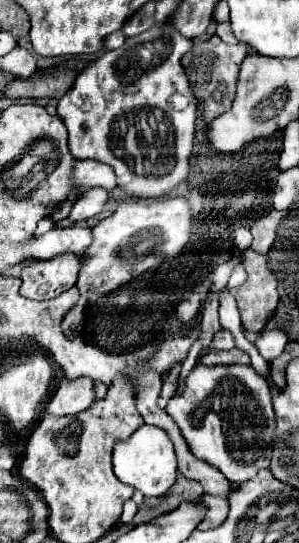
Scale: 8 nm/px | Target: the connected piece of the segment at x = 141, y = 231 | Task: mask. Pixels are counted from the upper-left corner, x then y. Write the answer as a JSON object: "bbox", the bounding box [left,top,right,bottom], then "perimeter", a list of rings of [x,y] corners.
{"bbox":[61,197,191,339],"perimeter":[[[183,197],[177,199],[165,199],[155,201],[149,205],[143,203],[123,203],[119,211],[109,215],[107,219],[99,221],[93,227],[93,241],[83,251],[83,265],[79,271],[79,293],[81,299],[75,307],[71,307],[61,321],[61,331],[67,339],[75,339],[83,331],[83,313],[89,303],[95,303],[97,299],[105,297],[105,293],[113,293],[115,289],[123,287],[131,279],[145,273],[155,261],[159,259],[173,259],[179,255],[179,249],[183,249],[189,243],[191,233],[191,211],[189,203]]]}

